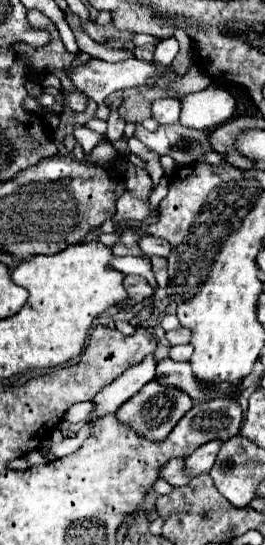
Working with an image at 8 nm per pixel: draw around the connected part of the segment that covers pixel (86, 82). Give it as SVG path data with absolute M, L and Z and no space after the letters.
M130 58L130 60L124 60L124 62L104 62L104 60L88 60L88 62L82 62L82 64L76 64L70 68L68 76L72 80L72 84L84 92L90 100L94 100L96 104L100 104L106 96L118 92L118 90L124 90L124 88L132 88L132 86L142 86L146 84L146 80L152 76L152 74L158 74L158 78L174 78L170 66L168 68L158 68L154 62L144 62L144 60L136 60L136 58Z

